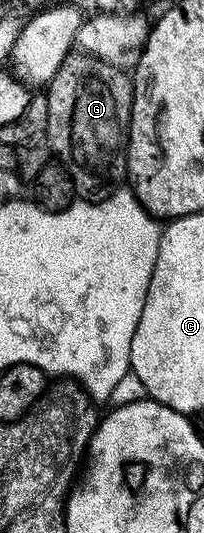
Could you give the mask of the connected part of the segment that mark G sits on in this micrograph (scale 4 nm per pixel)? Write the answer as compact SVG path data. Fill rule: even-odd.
M73 51L66 58L65 62L58 69L58 73L50 79L47 84L49 94L45 97L45 126L43 132L49 145L53 149L53 157L60 164L64 165L65 170L71 175L73 180L74 194L82 201L102 201L111 196L116 189L122 188L123 182L127 177L129 167L129 120L131 119L131 111L133 110L133 78L124 69L120 69L118 65L112 65L106 61L100 61L98 57L92 57L90 53Z

